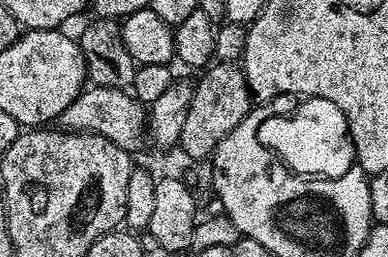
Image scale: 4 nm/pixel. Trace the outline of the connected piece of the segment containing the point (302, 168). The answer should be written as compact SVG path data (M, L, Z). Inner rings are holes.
M304 98L293 113L275 114L263 120L258 141L271 150L291 172L300 176L341 178L355 164L355 144L348 131L344 112L329 99Z

